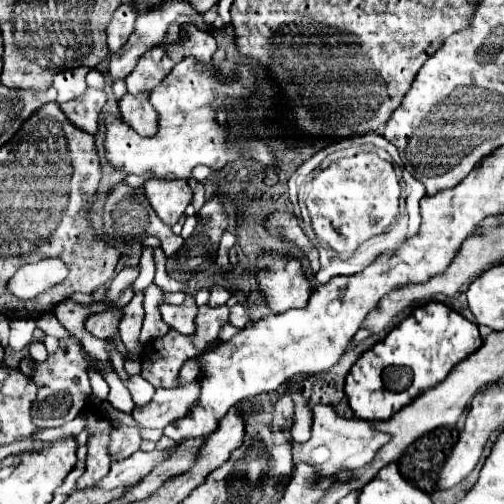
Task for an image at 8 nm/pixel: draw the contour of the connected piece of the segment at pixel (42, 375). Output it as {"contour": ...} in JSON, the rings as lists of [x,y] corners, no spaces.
{"contour":[[[76,337],[60,339],[56,353],[50,353],[44,363],[30,363],[32,367],[32,381],[38,387],[36,401],[32,403],[32,421],[38,429],[46,427],[60,427],[66,421],[72,421],[86,405],[86,397],[92,393],[86,361],[82,355],[82,343]]]}

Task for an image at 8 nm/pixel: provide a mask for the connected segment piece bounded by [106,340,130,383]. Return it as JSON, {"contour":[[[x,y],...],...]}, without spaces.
{"contour":[[[106,340],[106,348],[109,352],[111,362],[123,383],[128,382],[130,375],[124,369],[123,356]]]}

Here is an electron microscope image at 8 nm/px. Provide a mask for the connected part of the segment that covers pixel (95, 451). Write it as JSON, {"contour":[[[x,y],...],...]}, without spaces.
{"contour":[[[92,441],[92,455],[86,456],[86,473],[78,479],[78,489],[86,489],[96,485],[110,469],[110,459],[106,459],[106,441]]]}

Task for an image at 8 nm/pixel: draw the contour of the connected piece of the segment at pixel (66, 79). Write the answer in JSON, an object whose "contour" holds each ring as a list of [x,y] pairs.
{"contour":[[[76,67],[76,69],[66,69],[66,71],[56,73],[56,77],[54,77],[54,87],[58,91],[56,101],[64,103],[64,101],[80,97],[86,91],[86,73],[88,71],[90,69]]]}

